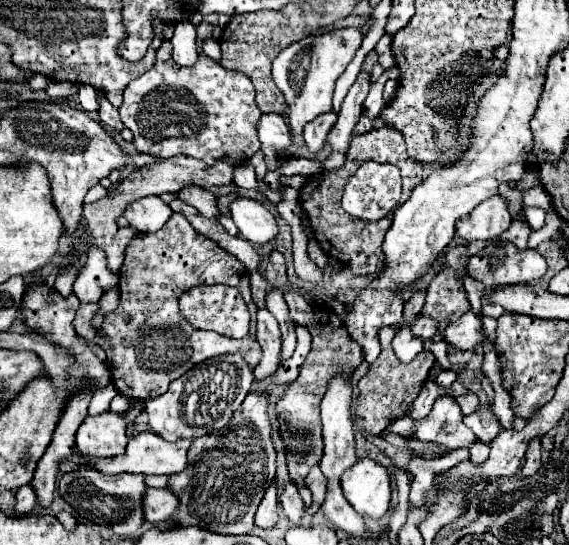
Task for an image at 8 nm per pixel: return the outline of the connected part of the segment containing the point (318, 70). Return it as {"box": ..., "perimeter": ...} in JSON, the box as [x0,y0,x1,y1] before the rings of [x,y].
{"box":[272,28,362,156],"perimeter":[[[340,28],[322,36],[302,38],[290,44],[286,50],[282,50],[274,60],[272,78],[288,102],[288,118],[292,128],[292,148],[288,150],[288,156],[296,156],[298,148],[304,144],[302,138],[304,124],[314,120],[318,114],[332,110],[334,84],[338,76],[346,70],[360,42],[362,42],[362,34],[358,28]]]}

